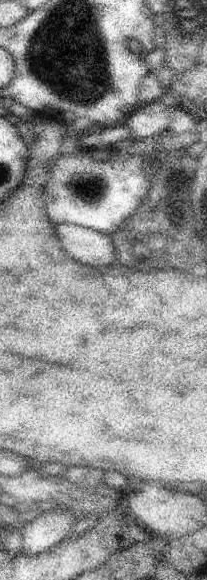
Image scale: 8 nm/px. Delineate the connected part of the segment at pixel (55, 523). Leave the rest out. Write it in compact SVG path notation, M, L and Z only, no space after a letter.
M52 509L50 513L44 513L29 524L21 524L23 536L23 549L26 555L38 555L42 551L48 551L50 547L62 543L67 539L68 533L78 522L74 511L68 509Z

